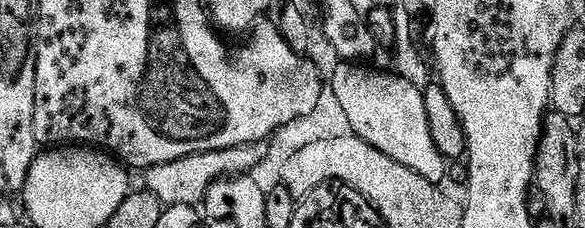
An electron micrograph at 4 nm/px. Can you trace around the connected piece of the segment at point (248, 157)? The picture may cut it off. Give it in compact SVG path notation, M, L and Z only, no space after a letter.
M261 143L240 145L223 151L207 151L206 153L187 155L183 159L175 159L171 163L152 165L151 168L144 170L144 188L155 194L161 200L162 206L191 205L197 207L204 202L209 188L216 181L220 181L223 177L240 177L252 174L253 168L264 159L265 148L266 146Z

